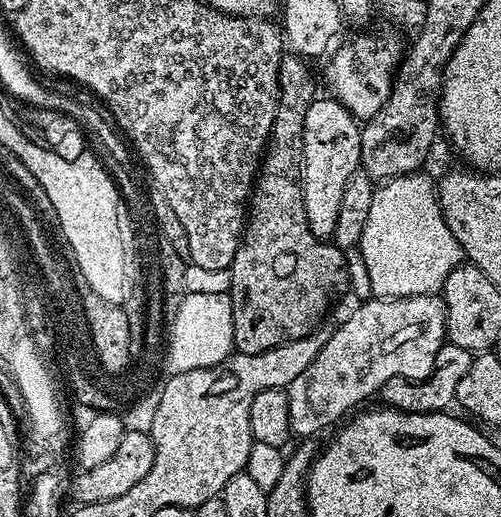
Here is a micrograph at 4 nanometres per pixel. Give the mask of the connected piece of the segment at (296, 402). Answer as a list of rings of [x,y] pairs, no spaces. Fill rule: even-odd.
[[[424,294],[411,298],[371,297],[368,301],[362,301],[355,306],[357,307],[346,316],[345,323],[333,335],[331,333],[328,335],[319,356],[315,356],[315,360],[311,360],[311,364],[303,368],[303,372],[299,372],[299,376],[291,380],[287,388],[291,431],[296,437],[298,434],[298,439],[309,440],[317,436],[313,434],[327,429],[328,426],[336,427],[346,415],[362,405],[360,402],[364,398],[369,398],[372,394],[374,397],[381,391],[387,380],[392,378],[420,380],[427,377],[433,373],[435,356],[439,348],[446,345],[445,304],[437,294]]]

